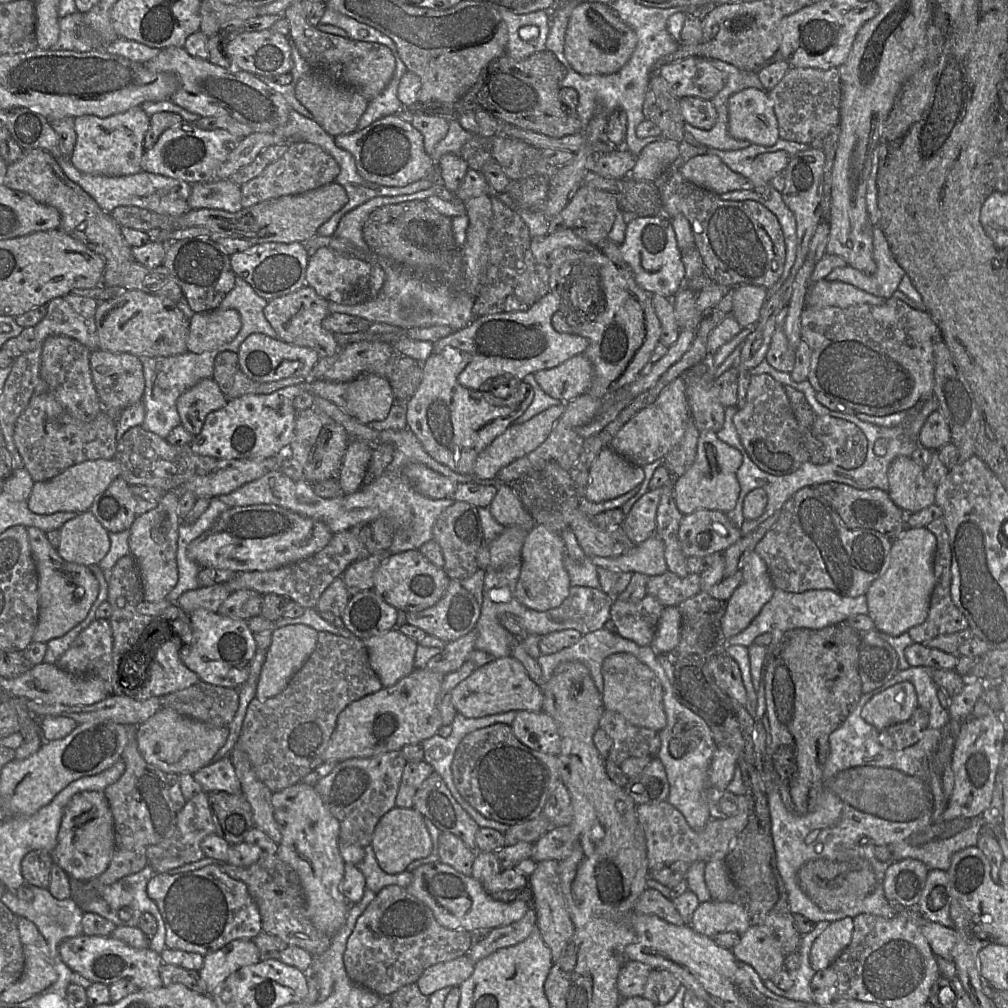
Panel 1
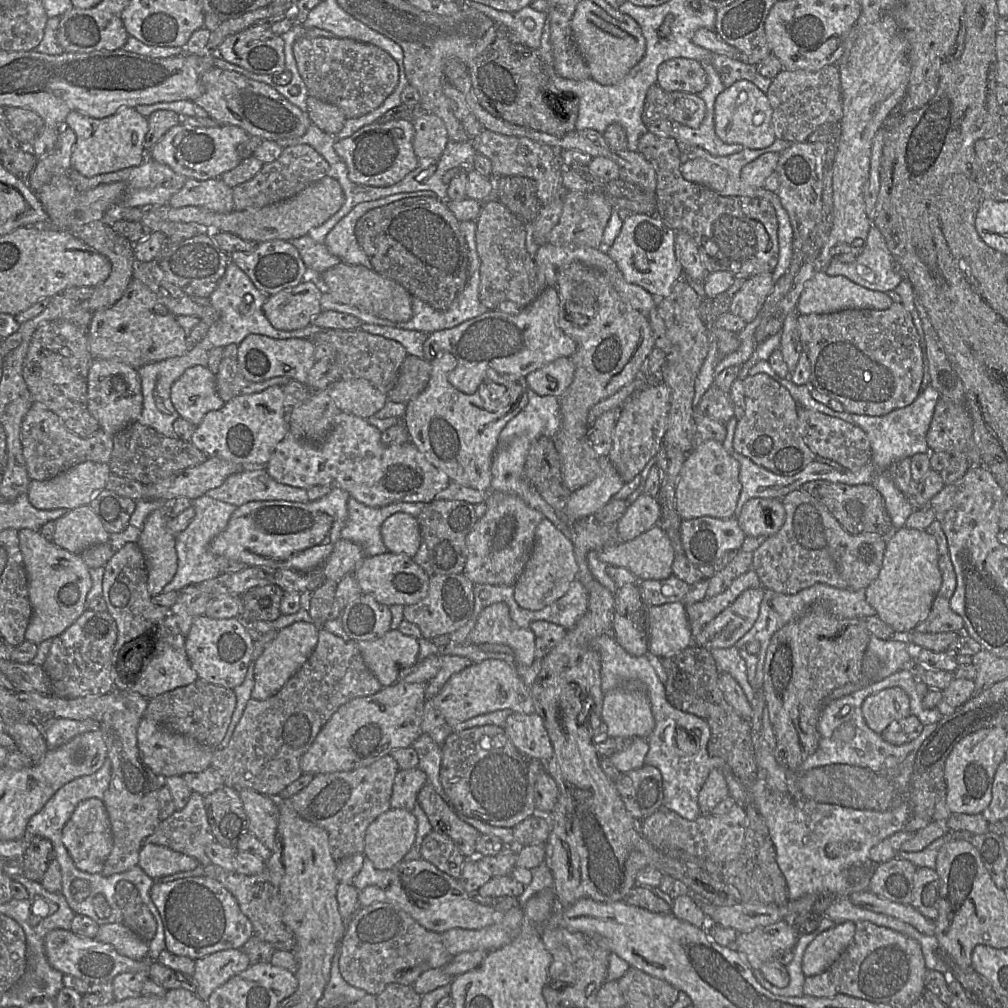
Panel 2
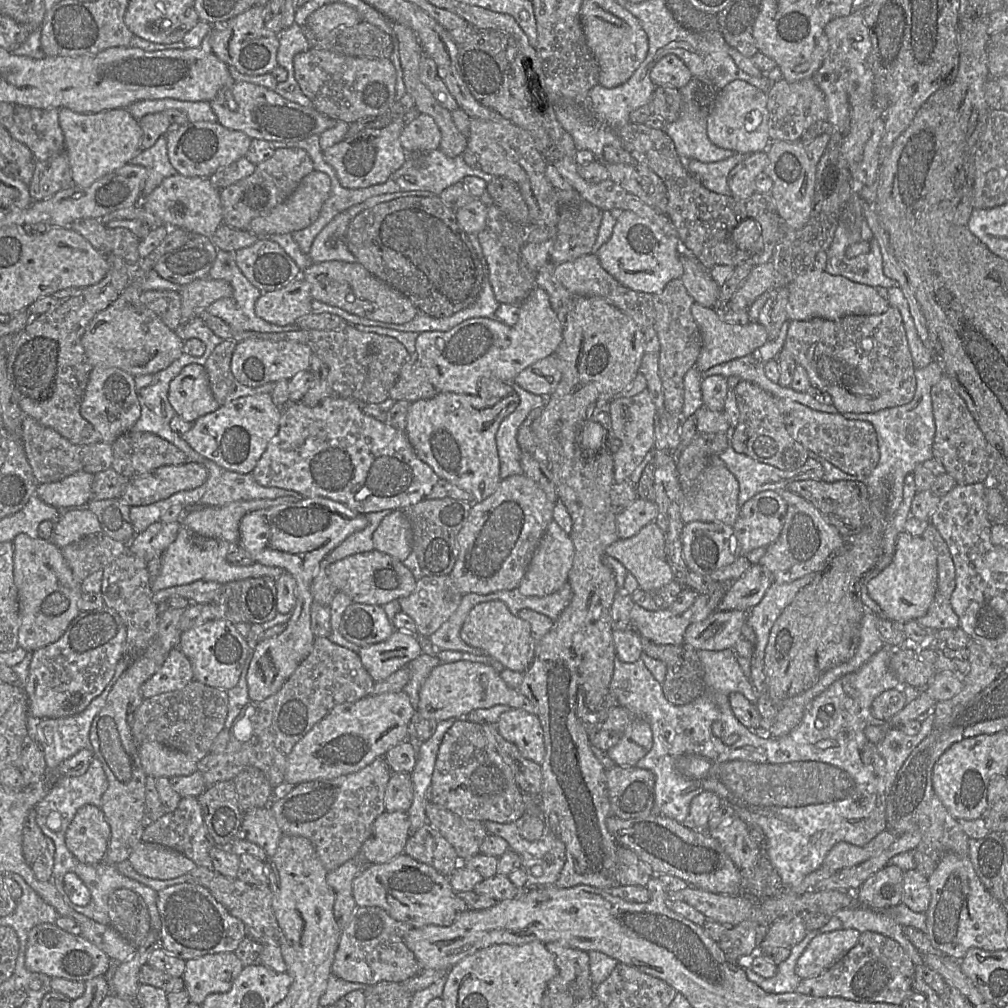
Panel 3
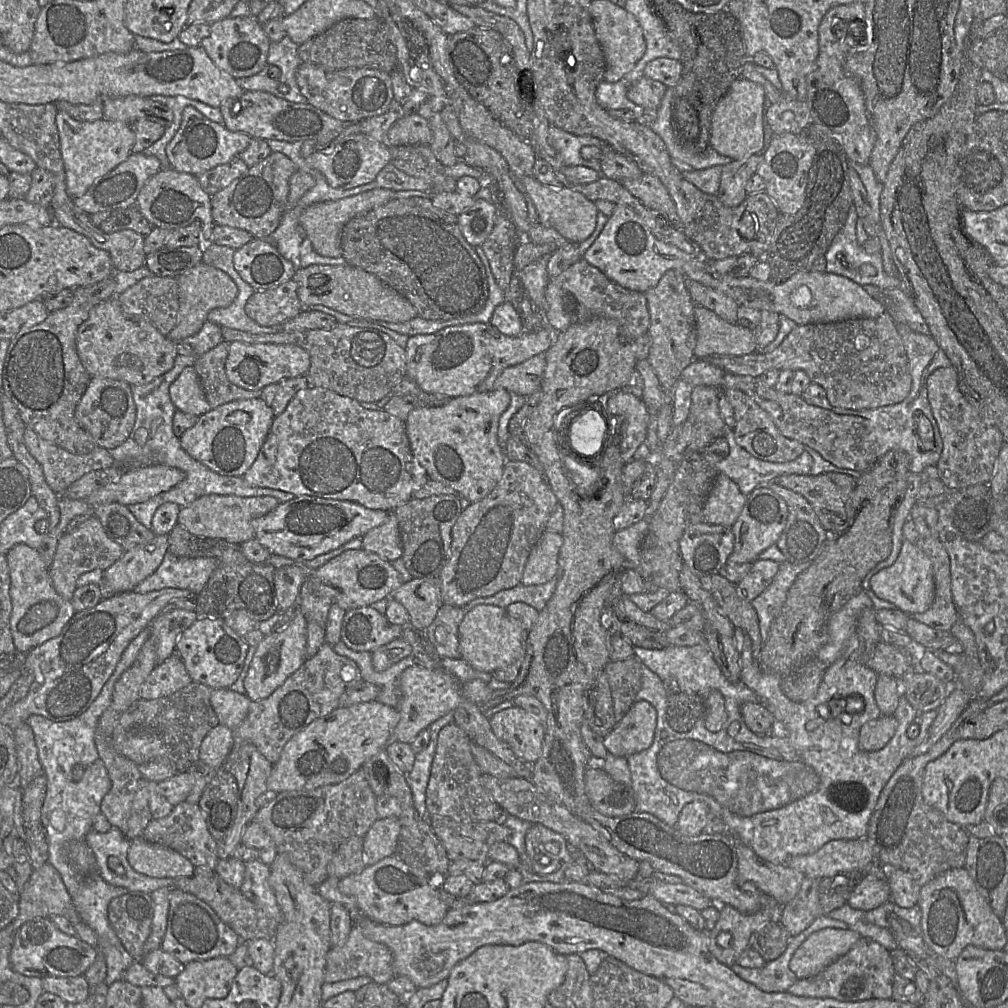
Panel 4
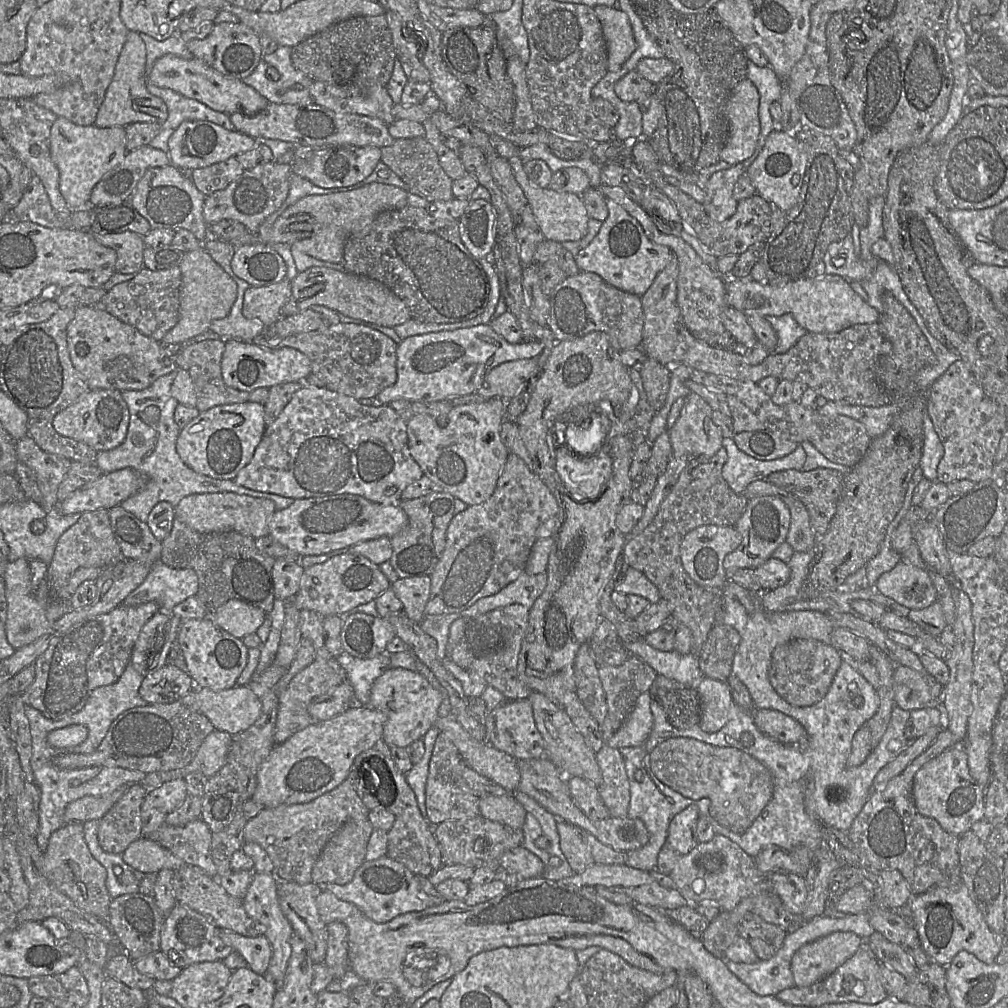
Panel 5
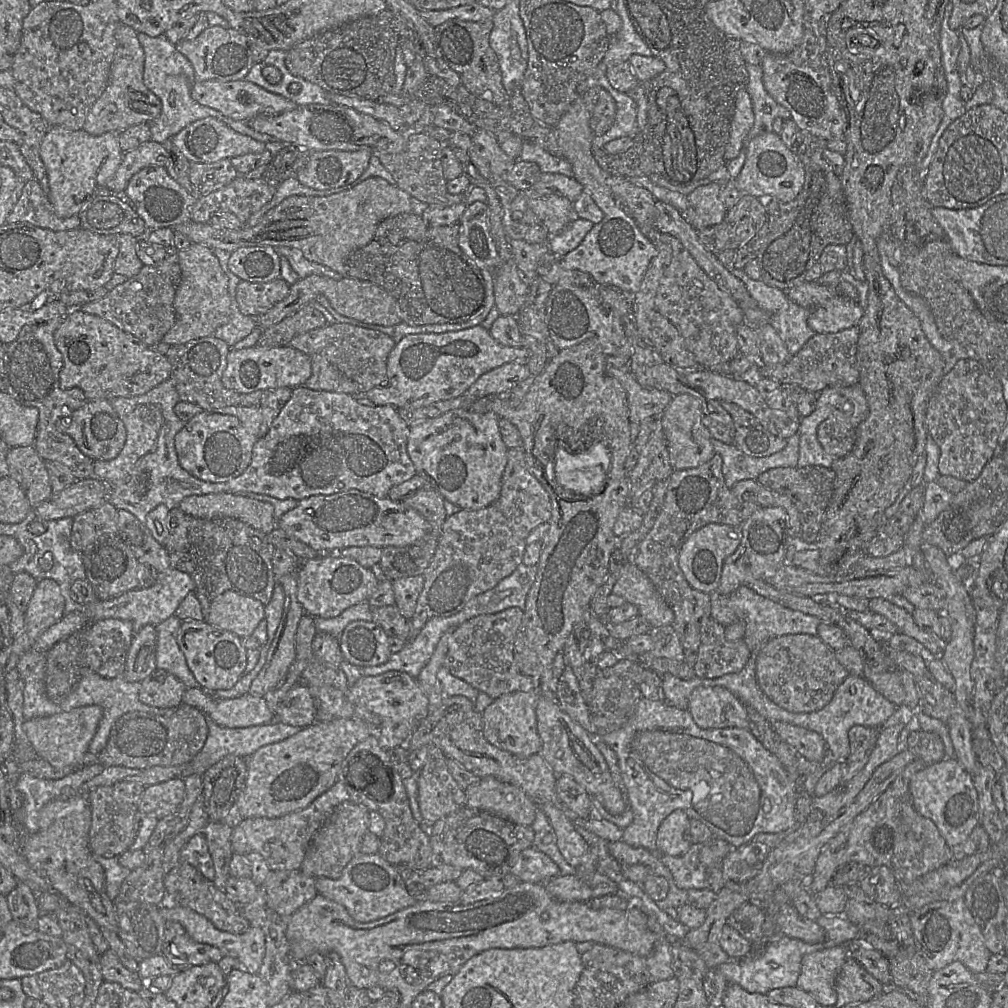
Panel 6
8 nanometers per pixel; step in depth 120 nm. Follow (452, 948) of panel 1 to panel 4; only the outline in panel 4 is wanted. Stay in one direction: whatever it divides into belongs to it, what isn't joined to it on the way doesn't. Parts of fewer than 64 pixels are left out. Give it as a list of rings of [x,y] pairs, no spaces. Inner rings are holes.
[[[354,924],[348,938],[341,945],[332,947],[326,957],[324,980],[334,983],[359,976],[368,976],[380,984],[387,984],[396,974],[393,968],[393,954],[388,946],[367,938],[359,925]]]

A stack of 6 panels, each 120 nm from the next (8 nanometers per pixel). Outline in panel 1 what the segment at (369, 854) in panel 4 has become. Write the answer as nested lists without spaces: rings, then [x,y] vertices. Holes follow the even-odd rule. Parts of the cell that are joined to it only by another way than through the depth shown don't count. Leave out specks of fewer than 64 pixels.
[[[393,807],[376,824],[371,845],[380,868],[388,874],[406,870],[414,860],[428,856],[432,851],[432,840],[424,822],[424,816],[413,807]]]

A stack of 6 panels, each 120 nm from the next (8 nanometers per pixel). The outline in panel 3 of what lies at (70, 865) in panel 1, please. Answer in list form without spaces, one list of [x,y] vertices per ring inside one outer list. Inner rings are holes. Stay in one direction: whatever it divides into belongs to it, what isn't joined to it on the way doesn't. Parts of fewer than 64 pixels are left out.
[[[87,804],[76,812],[65,833],[65,843],[80,862],[96,865],[104,862],[110,834],[110,825],[101,808]]]

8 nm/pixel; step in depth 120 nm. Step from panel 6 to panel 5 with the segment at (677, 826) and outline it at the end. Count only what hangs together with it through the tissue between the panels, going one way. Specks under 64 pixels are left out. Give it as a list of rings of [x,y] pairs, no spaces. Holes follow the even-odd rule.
[[[692,804],[676,814],[670,822],[666,843],[678,853],[688,854],[698,843],[696,836],[699,809]]]

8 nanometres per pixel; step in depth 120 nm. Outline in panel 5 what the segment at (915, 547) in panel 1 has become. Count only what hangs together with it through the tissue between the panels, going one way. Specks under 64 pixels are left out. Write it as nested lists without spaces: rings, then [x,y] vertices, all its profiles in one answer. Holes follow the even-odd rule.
[[[902,560],[879,577],[875,588],[910,610],[927,608],[937,600],[936,589],[928,571]]]

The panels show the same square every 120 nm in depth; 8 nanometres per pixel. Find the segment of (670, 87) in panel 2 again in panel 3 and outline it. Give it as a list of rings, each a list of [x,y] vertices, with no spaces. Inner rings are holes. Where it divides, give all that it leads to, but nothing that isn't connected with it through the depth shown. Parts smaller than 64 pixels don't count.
[[[669,54],[654,65],[650,78],[656,86],[681,89],[693,79],[693,75],[679,57]]]

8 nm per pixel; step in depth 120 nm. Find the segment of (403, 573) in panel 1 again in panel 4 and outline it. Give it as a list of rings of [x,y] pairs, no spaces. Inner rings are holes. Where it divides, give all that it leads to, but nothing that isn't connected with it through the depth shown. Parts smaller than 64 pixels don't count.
[[[363,549],[345,551],[309,573],[311,582],[316,584],[316,590],[330,597],[333,603],[344,610],[369,606],[378,600],[391,597],[403,583],[400,574],[389,561]]]

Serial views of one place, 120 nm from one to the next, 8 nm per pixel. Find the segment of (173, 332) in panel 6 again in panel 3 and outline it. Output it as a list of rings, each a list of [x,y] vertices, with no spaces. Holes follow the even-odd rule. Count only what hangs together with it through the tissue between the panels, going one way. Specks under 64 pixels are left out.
[[[210,277],[196,279],[184,286],[179,292],[181,298],[181,323],[198,315],[216,300],[233,295],[231,284],[225,280]]]

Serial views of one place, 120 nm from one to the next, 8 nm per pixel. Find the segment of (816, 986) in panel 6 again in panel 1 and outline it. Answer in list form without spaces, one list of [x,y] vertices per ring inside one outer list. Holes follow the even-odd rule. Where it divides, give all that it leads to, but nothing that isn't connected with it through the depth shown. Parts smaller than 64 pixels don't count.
[[[846,917],[831,922],[813,942],[809,962],[814,971],[827,968],[850,944],[853,933],[853,918]]]

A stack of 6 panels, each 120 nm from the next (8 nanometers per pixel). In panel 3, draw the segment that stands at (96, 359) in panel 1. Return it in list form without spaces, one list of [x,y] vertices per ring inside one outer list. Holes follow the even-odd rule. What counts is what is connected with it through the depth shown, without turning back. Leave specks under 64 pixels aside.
[[[92,367],[80,413],[99,432],[101,441],[112,445],[119,436],[133,427],[141,415],[134,377],[119,368]]]

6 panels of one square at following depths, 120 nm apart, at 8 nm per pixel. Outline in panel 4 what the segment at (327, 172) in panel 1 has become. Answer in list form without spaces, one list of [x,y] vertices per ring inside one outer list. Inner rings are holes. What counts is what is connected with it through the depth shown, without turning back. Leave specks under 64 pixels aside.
[[[272,152],[257,165],[249,167],[246,174],[211,196],[211,213],[215,225],[242,229],[254,238],[269,240],[287,210],[289,180],[296,171],[298,167],[281,152]]]

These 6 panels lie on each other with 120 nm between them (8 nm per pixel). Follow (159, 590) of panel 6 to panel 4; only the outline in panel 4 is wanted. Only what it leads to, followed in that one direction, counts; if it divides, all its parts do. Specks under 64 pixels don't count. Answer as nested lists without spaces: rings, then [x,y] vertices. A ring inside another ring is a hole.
[[[167,551],[159,567],[134,589],[137,593],[178,588],[191,591],[195,596],[204,588],[218,560],[213,557],[177,557]]]

